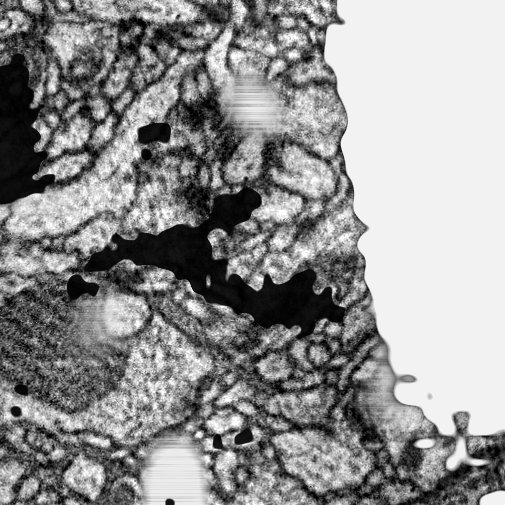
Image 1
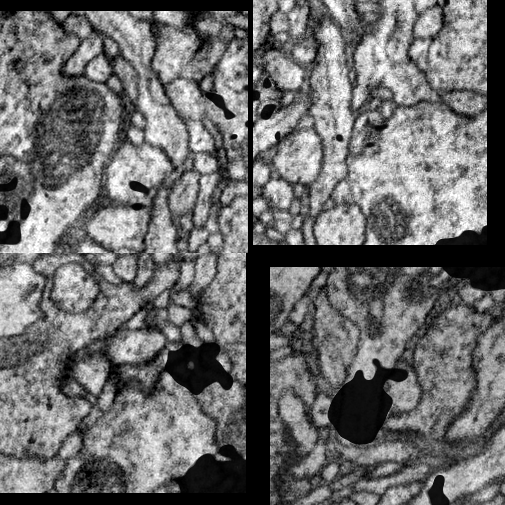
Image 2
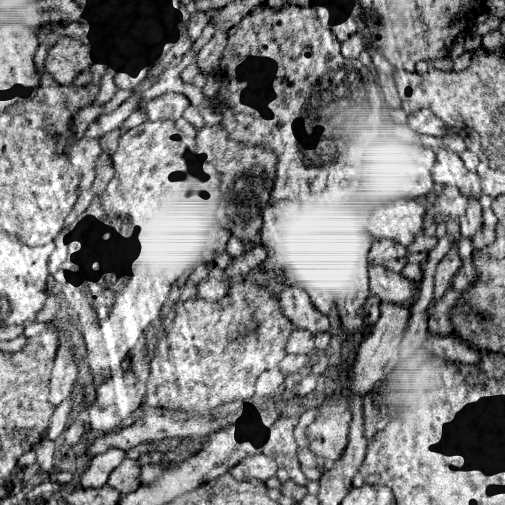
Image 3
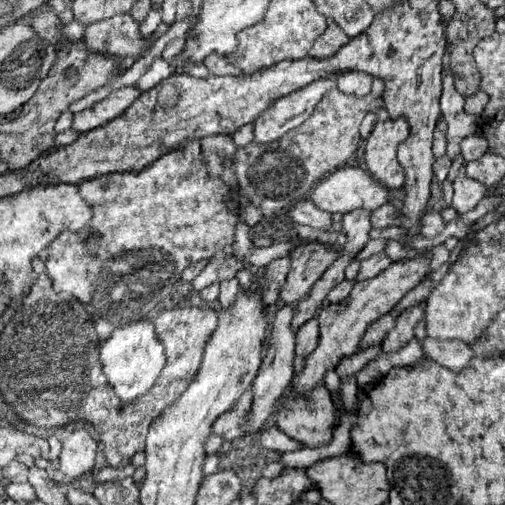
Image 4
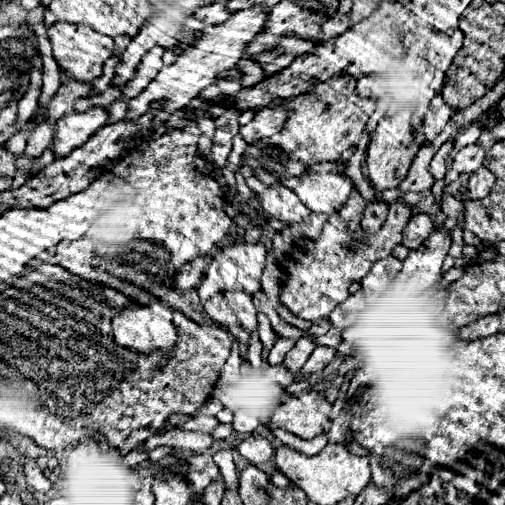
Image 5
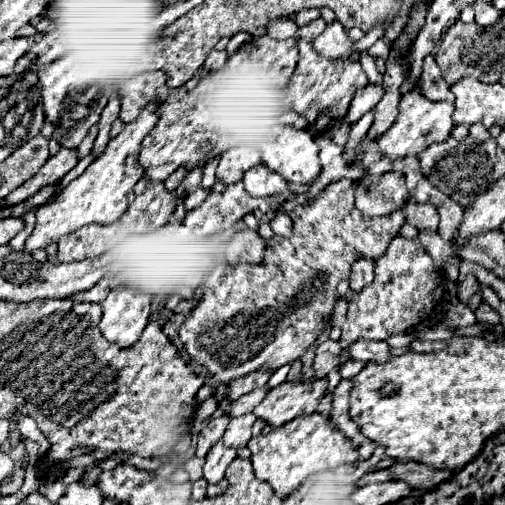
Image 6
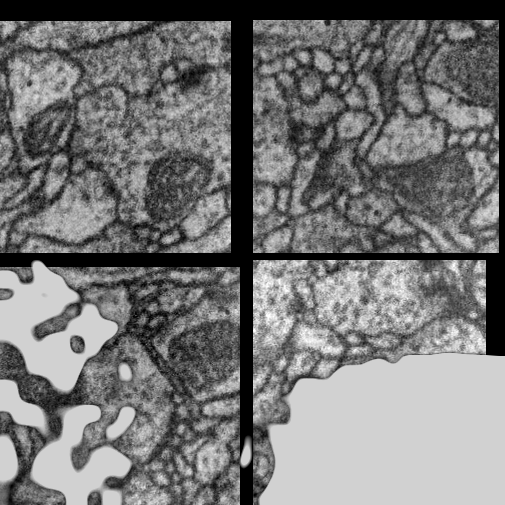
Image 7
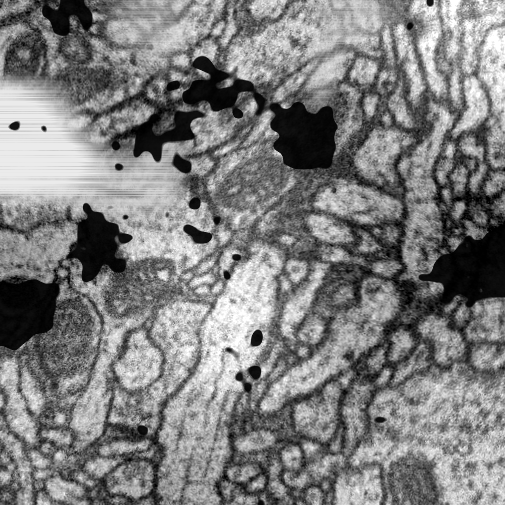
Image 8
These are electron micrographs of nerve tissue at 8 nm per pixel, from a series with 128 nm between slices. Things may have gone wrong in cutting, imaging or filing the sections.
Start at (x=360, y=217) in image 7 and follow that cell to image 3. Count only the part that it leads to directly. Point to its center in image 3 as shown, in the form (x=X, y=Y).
(x=389, y=254)

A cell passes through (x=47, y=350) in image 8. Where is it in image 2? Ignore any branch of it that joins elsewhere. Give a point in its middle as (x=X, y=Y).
(x=336, y=339)

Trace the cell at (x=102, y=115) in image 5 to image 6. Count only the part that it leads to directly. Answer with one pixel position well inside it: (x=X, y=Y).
(x=54, y=169)

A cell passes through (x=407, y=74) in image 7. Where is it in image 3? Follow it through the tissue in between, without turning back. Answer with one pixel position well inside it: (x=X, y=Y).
(x=453, y=202)

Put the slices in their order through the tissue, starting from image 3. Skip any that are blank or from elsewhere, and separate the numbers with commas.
3, 2, 8, 4, 5, 1, 6, 7

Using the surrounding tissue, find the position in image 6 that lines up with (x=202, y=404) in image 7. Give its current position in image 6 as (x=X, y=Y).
(x=211, y=395)

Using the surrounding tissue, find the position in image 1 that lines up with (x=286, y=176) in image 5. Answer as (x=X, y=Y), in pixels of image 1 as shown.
(x=287, y=182)

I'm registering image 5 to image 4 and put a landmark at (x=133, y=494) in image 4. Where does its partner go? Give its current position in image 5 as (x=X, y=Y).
(x=143, y=474)

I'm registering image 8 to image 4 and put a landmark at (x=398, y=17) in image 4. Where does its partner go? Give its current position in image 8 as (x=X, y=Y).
(x=409, y=12)

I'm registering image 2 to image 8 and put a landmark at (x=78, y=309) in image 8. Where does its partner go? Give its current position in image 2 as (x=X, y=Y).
(x=331, y=320)

